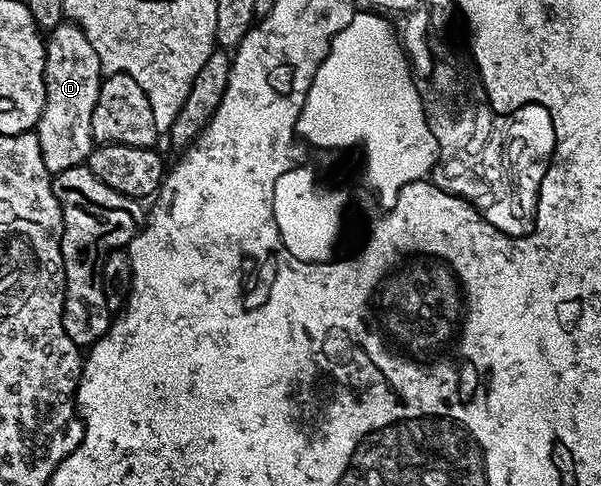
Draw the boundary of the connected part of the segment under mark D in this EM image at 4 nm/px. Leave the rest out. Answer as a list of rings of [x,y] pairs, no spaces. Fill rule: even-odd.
[[[63,21],[45,39],[45,108],[35,133],[43,153],[43,165],[51,173],[80,167],[95,146],[91,133],[91,113],[99,97],[103,72],[91,41],[75,23]]]

